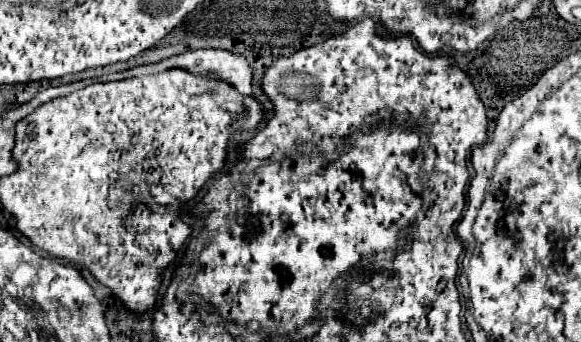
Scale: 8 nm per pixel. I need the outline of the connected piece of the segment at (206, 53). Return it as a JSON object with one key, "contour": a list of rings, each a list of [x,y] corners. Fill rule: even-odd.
{"contour":[[[215,48],[185,50],[183,54],[169,56],[169,58],[161,60],[161,62],[145,64],[145,66],[135,66],[135,68],[129,68],[129,70],[123,70],[123,72],[117,72],[117,74],[111,74],[111,76],[105,76],[105,78],[99,78],[99,80],[123,80],[123,78],[143,76],[143,74],[155,74],[155,72],[161,72],[161,70],[169,70],[171,66],[181,66],[181,68],[185,68],[189,72],[197,72],[197,74],[219,74],[225,80],[229,80],[229,84],[237,86],[237,90],[241,90],[241,94],[251,94],[253,92],[253,68],[247,62],[247,58],[243,54],[235,54],[235,52],[229,52],[229,50],[215,50]]]}

